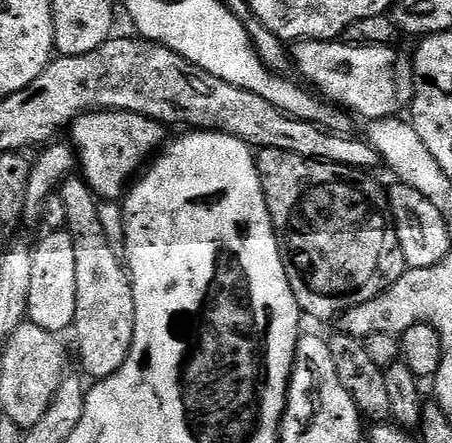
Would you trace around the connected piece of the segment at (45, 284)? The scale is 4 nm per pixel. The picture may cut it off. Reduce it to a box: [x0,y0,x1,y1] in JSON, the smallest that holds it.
[28,231,75,333]

